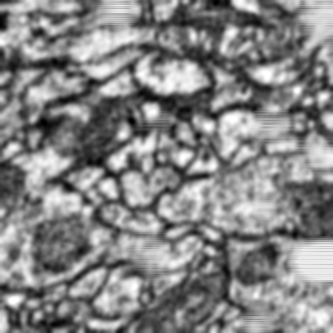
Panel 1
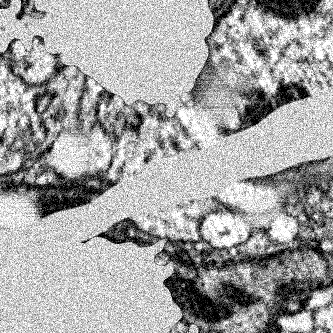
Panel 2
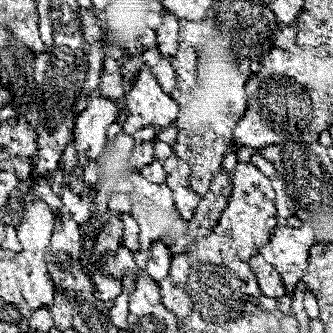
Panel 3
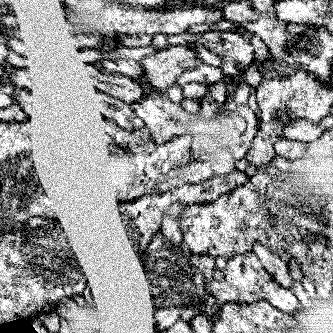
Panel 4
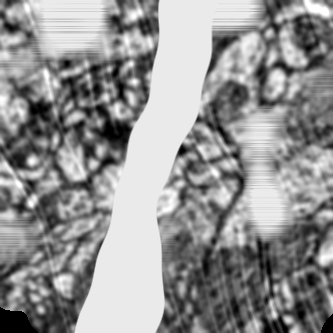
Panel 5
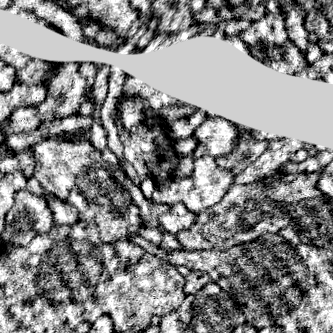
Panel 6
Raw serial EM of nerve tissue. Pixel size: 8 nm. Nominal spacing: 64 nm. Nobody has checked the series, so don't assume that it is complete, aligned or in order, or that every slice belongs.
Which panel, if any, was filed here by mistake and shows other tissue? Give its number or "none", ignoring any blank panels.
2

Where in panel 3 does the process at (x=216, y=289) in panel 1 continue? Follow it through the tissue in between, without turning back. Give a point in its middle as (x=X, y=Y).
(x=310, y=177)

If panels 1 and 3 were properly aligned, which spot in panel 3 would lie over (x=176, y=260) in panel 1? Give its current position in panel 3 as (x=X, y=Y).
(x=257, y=184)

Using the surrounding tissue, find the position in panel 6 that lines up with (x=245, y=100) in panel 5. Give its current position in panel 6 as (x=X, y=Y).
(x=87, y=195)

